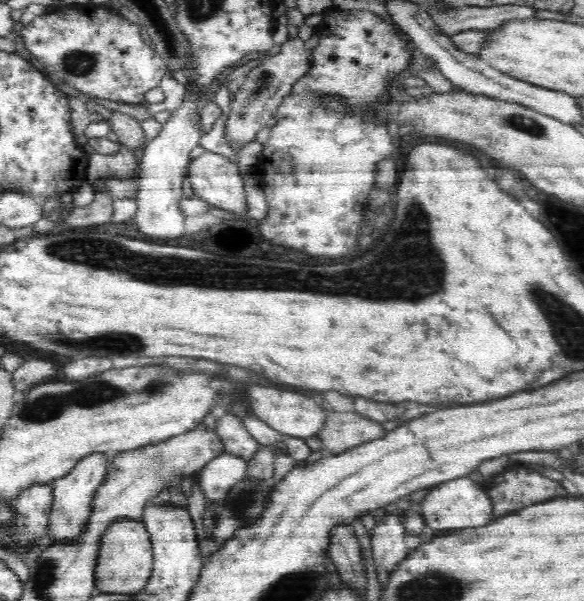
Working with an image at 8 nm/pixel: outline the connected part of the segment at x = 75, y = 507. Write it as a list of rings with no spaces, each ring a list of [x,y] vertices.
[[[90,453],[82,457],[70,470],[68,475],[52,482],[52,495],[54,496],[52,511],[49,517],[49,539],[70,539],[80,537],[87,529],[86,521],[90,517],[91,502],[94,501],[94,493],[102,485],[106,477],[106,457],[104,453]]]

